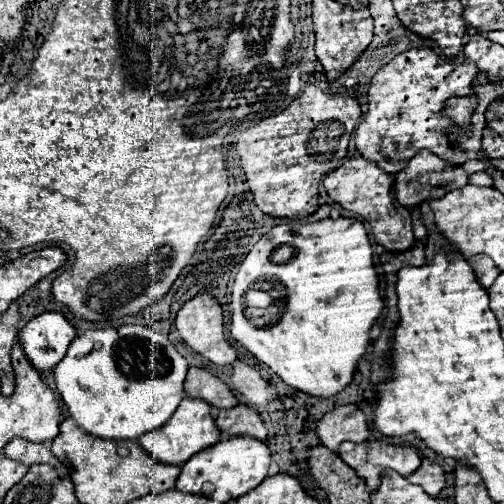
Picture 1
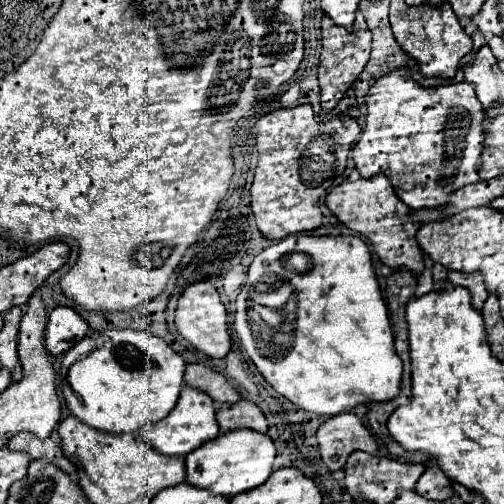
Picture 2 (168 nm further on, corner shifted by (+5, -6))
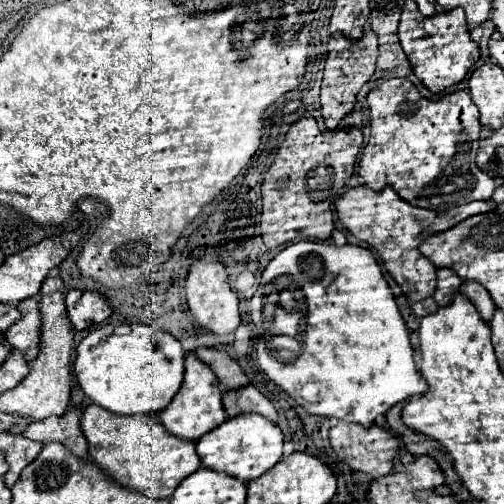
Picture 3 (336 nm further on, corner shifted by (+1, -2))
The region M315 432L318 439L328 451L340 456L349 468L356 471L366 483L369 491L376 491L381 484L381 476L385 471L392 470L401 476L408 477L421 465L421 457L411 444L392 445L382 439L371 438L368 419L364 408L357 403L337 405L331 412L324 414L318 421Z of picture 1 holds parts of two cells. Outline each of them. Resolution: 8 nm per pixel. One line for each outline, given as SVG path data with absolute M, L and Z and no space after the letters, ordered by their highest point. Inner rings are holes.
M357 403L337 405L318 421L315 432L321 445L336 455L343 442L366 443L371 436L364 408Z
M371 437L366 443L343 442L337 456L356 471L369 491L378 490L385 471L392 470L408 477L421 465L421 457L413 445L393 446L382 439Z

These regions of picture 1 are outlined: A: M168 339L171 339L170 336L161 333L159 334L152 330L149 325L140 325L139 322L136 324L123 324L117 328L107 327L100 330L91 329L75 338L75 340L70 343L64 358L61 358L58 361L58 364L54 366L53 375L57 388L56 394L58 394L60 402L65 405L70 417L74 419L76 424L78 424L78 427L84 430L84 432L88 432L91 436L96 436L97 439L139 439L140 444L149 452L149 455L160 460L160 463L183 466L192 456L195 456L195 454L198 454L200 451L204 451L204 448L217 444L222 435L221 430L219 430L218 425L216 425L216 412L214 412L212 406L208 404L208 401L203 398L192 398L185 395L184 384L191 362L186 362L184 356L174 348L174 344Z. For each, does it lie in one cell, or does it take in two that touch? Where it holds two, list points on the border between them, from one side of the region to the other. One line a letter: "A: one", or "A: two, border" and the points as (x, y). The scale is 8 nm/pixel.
A: two, border (185, 395), (171, 416), (163, 424), (153, 430), (146, 431), (138, 438)

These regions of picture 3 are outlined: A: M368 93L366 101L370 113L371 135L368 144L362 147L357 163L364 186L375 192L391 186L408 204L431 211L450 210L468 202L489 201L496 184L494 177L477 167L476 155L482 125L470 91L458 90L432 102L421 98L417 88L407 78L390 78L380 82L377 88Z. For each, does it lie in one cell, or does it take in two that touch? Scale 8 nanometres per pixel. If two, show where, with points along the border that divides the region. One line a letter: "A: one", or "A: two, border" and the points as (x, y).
A: one

